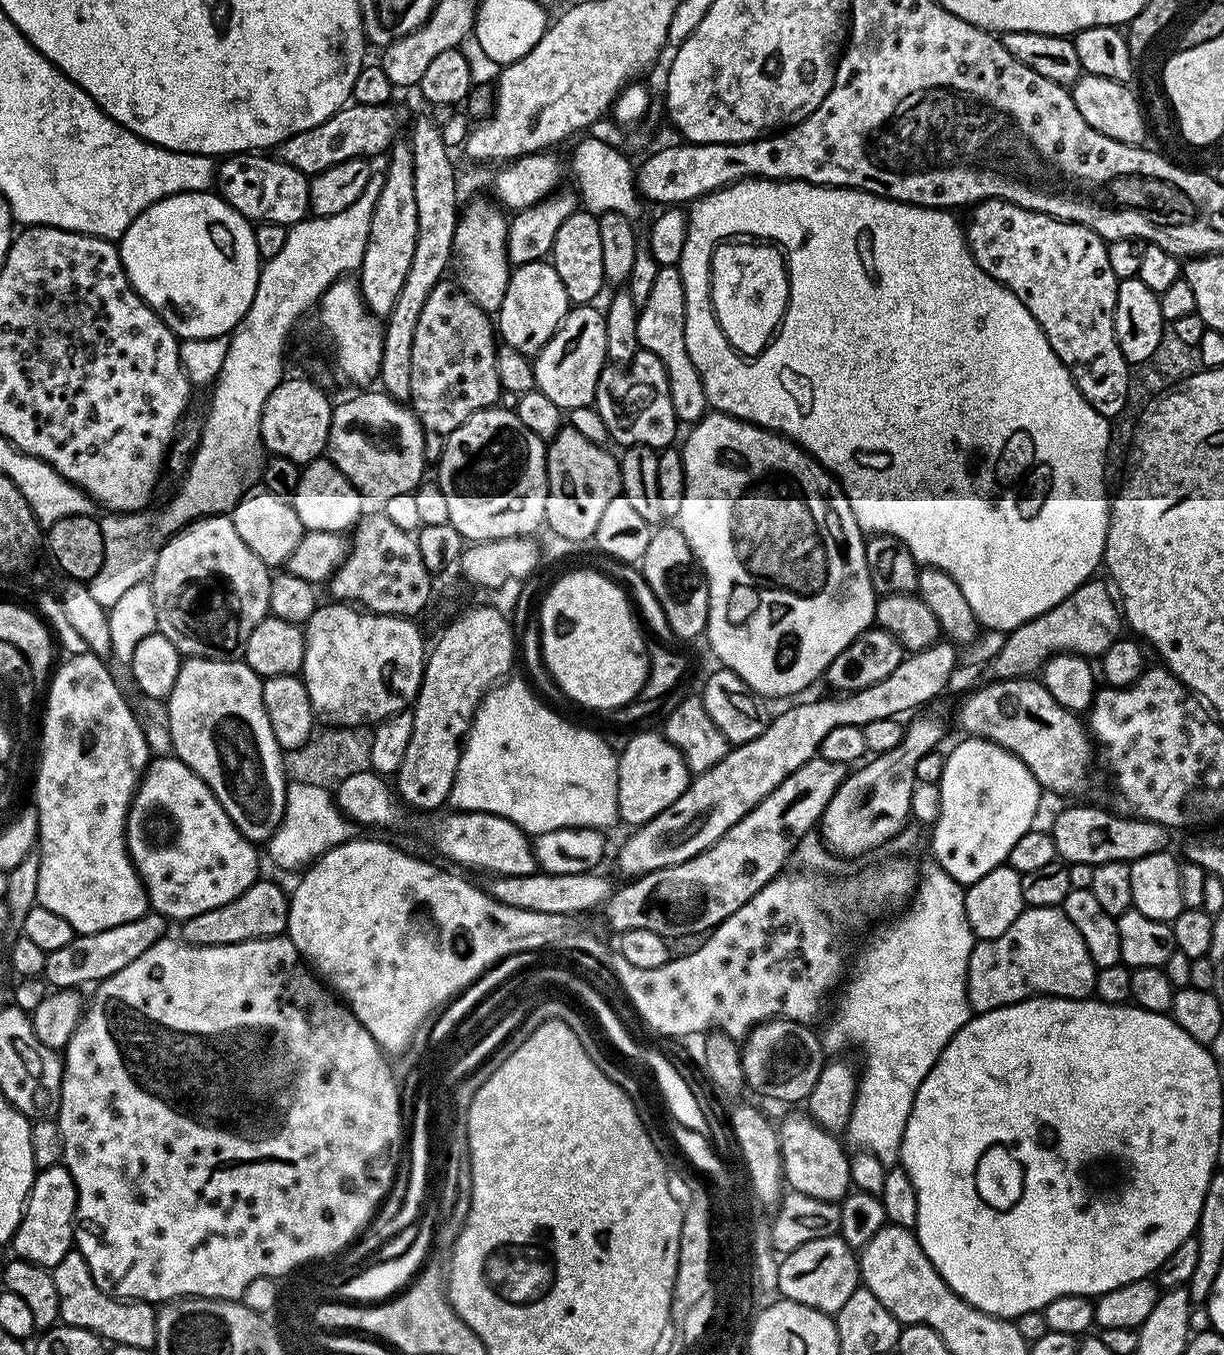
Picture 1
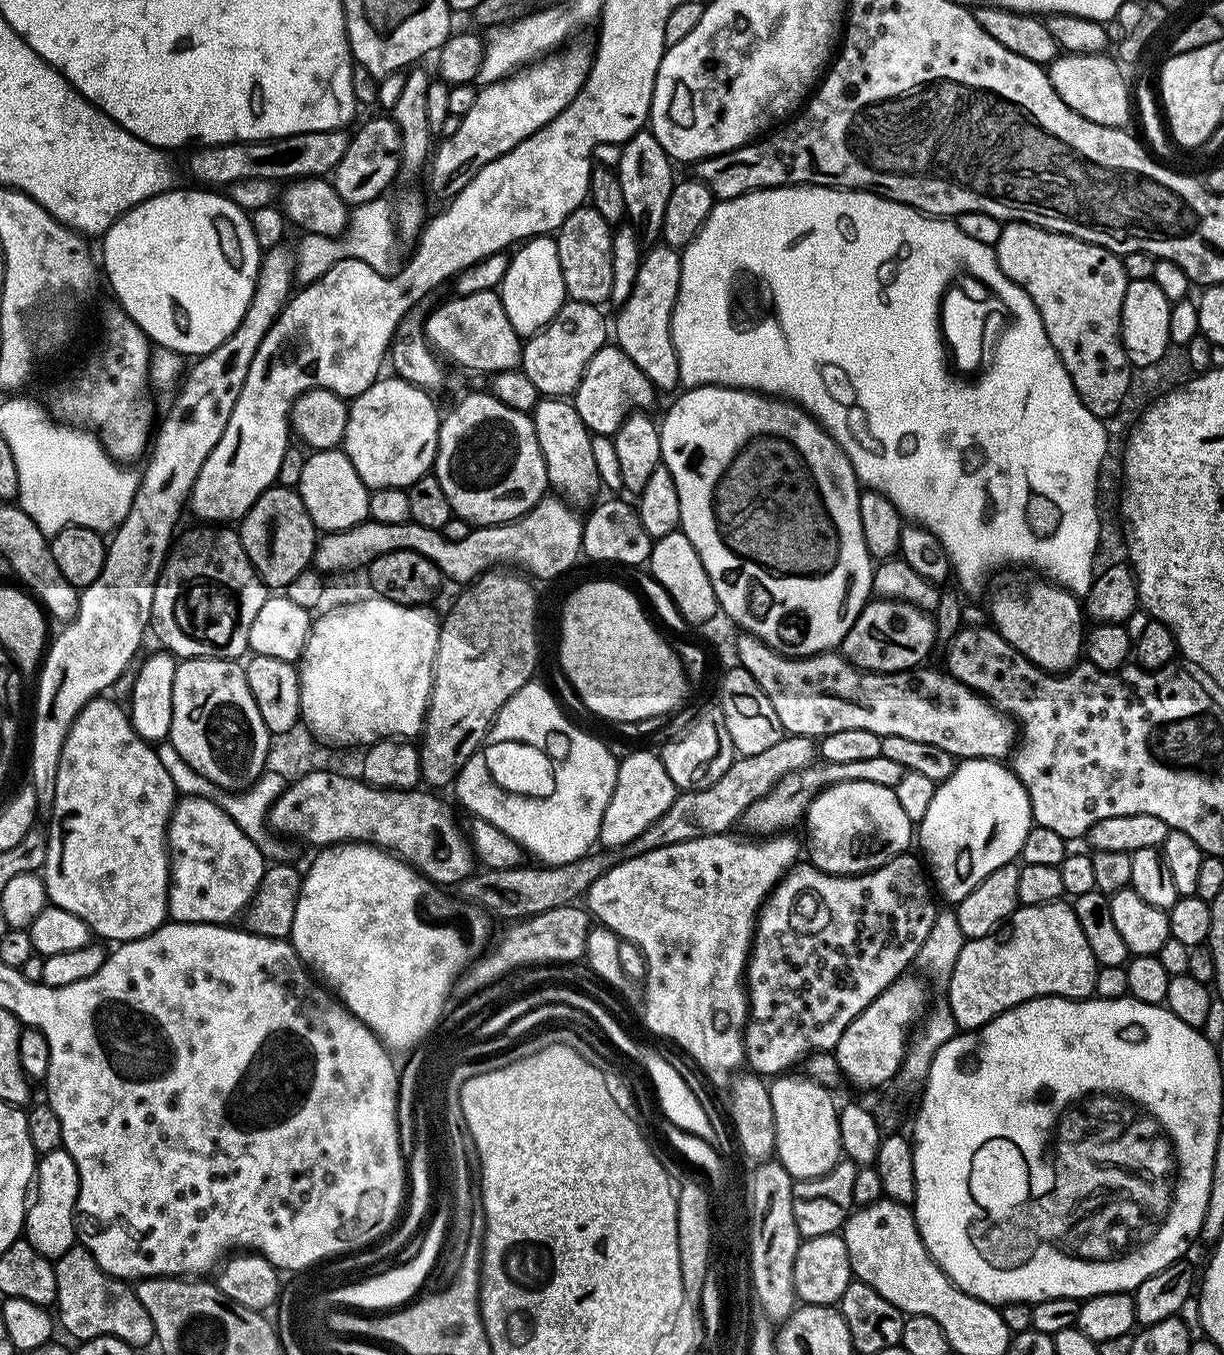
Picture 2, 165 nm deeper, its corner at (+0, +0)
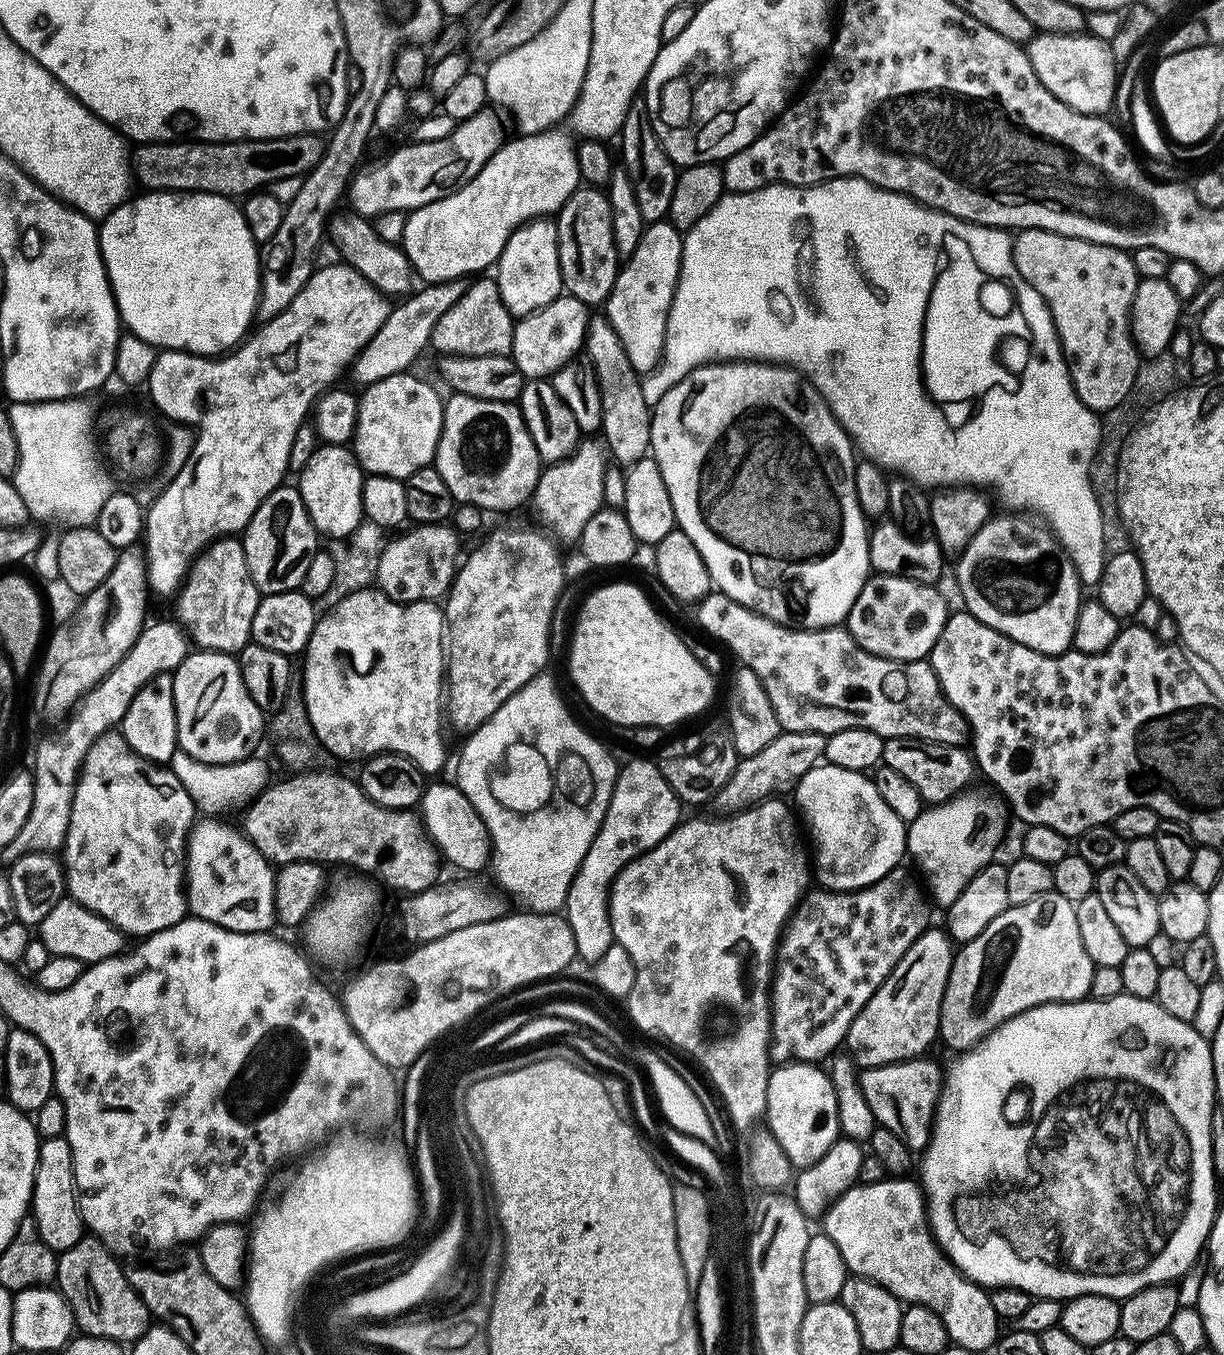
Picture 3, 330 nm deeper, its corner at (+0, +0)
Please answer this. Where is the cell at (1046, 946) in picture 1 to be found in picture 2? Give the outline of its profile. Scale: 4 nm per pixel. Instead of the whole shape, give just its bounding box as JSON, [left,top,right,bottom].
[946,903,1098,1029]

